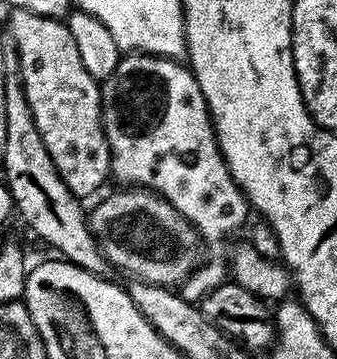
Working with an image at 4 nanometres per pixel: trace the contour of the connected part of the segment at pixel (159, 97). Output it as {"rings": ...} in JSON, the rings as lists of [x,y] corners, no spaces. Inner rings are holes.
{"rings":[[[127,52],[120,57],[117,68],[113,76],[102,79],[101,93],[103,95],[103,131],[107,137],[107,143],[111,149],[111,172],[110,177],[116,178],[119,184],[127,188],[150,188],[155,193],[161,195],[164,200],[171,202],[181,216],[185,216],[191,222],[191,225],[199,231],[202,241],[215,242],[218,238],[227,238],[234,230],[239,230],[243,226],[243,221],[247,218],[249,203],[243,195],[243,190],[233,180],[233,176],[227,167],[227,161],[223,159],[223,153],[219,150],[219,141],[215,135],[215,123],[211,120],[211,112],[207,108],[207,101],[197,84],[194,74],[182,61],[174,58],[163,58],[160,54],[137,54]]]}

